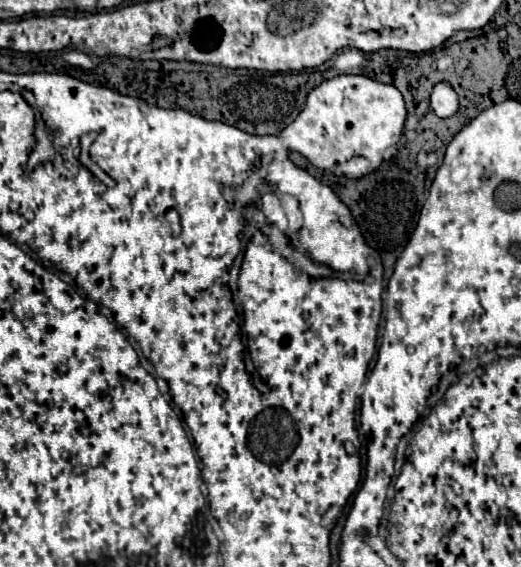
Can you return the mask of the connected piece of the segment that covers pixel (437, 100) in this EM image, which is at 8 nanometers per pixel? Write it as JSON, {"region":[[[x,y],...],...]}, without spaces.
{"region":[[[447,83],[435,85],[431,93],[431,109],[437,113],[438,117],[453,117],[459,110],[457,93]]]}

